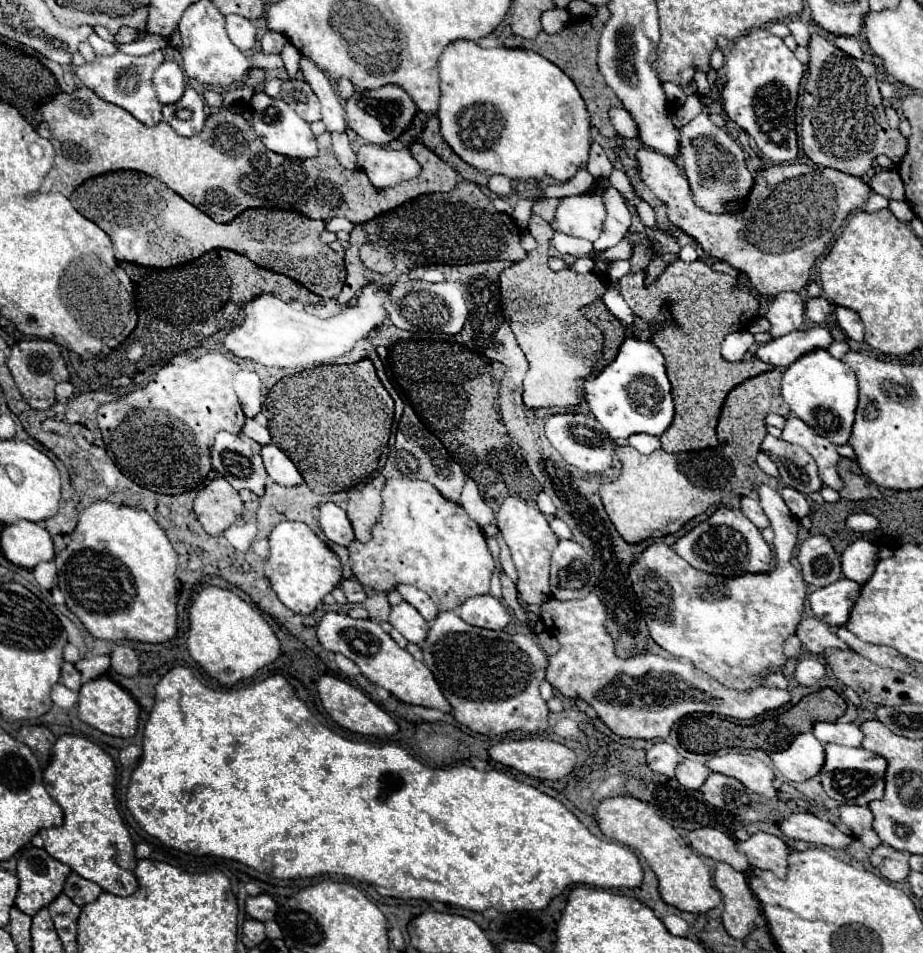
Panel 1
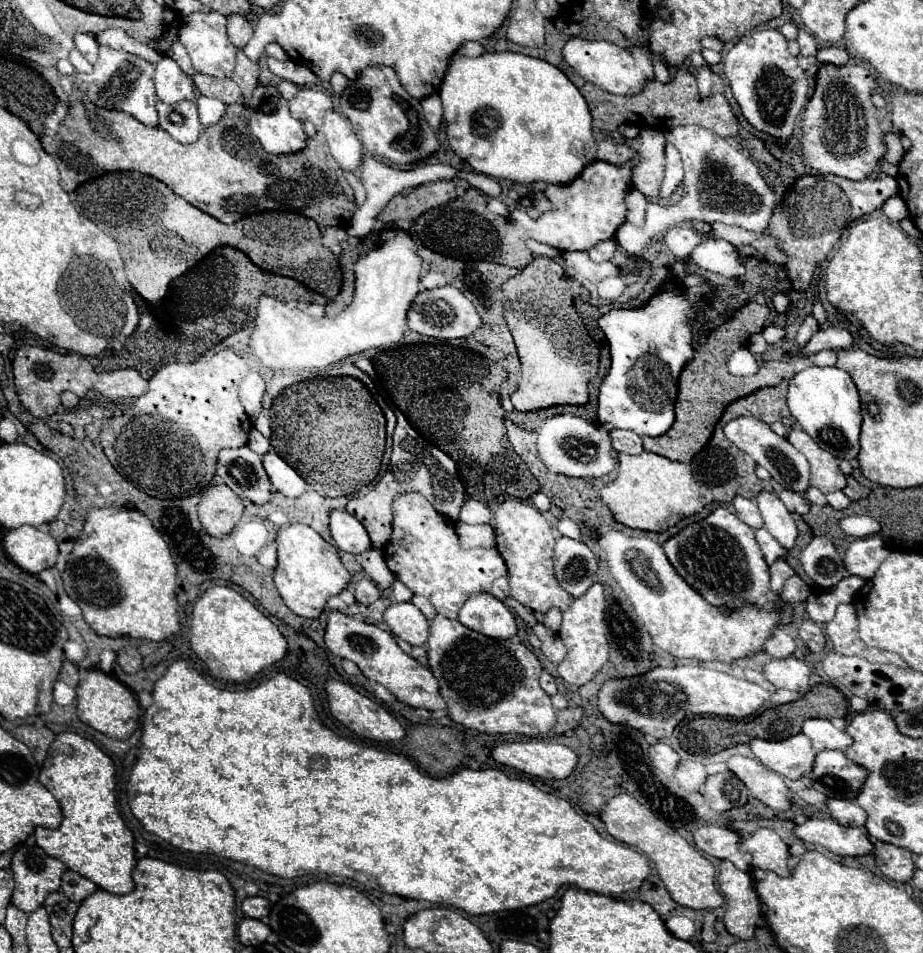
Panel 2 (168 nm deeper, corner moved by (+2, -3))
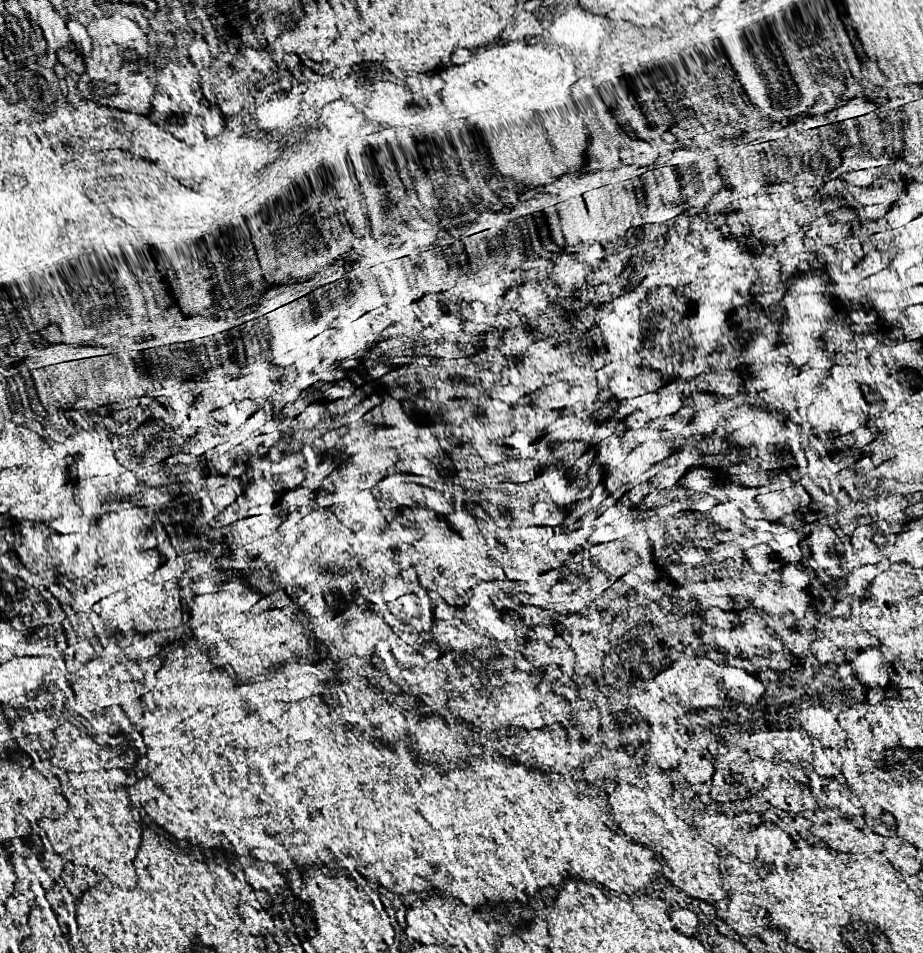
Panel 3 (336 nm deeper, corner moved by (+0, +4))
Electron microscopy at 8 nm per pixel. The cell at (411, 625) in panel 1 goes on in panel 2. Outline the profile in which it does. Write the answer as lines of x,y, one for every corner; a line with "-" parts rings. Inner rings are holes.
411,602
391,604
385,610
383,620
387,622
387,626
395,636
403,638
411,646
421,646
427,642
429,636
427,618

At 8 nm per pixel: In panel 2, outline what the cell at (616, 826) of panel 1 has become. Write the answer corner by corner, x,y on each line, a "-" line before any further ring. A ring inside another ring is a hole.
619,794
607,802
601,820
609,836
633,846
637,852
647,854
655,862
659,878
665,882
667,892
677,904
693,910
713,910
723,904
723,896
719,894
715,884
713,864
671,826
667,826
667,820
659,818
647,804
629,794

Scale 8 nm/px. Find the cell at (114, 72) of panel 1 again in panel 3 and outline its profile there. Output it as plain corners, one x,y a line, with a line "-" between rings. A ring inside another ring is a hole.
121,15
101,17
89,21
87,33
91,37
91,51
83,55
83,73
77,79
79,95
99,105
147,115
157,83
147,39
137,23

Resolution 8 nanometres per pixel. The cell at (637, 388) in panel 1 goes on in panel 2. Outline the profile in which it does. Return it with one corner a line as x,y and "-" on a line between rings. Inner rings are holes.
681,262
673,264
673,274
679,278
685,290
681,290
675,284
665,284
665,288
657,296
653,296
647,302
647,306
637,310
611,310
609,314
599,318
599,326
609,340
609,352
611,352
611,370
603,378
599,386
599,394
597,394
597,418
605,430
625,428
625,430
633,430
639,436
661,436
675,422
673,406
677,396
677,378
681,368
693,356
691,322
699,310
697,298
701,296
701,290
703,290
703,280
697,276
685,276
683,270
685,266

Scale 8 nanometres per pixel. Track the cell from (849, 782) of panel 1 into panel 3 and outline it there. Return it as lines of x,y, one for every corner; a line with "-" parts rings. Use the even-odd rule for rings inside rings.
815,747
811,761
809,761
809,783
815,789
823,789
831,783
843,783
845,779
841,775
841,755
837,749
829,747

